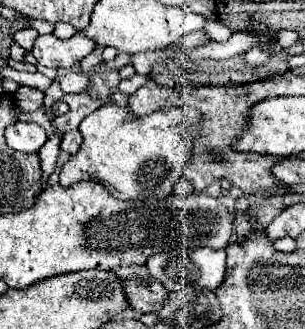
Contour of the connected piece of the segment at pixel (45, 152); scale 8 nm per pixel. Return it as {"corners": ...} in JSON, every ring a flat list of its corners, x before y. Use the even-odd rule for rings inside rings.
{"corners":[[51,136,47,140,47,144,39,150,41,170,43,170,43,188,47,186,49,176,55,172,55,162,57,162,57,156,59,156,59,142,61,142,59,136]]}

